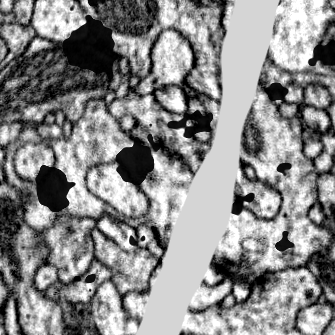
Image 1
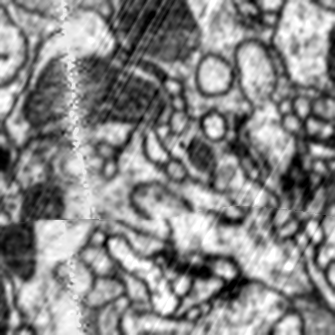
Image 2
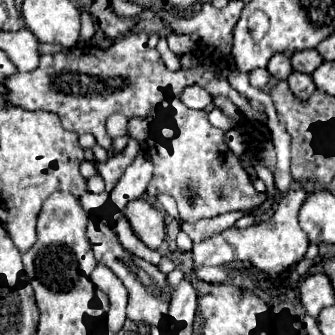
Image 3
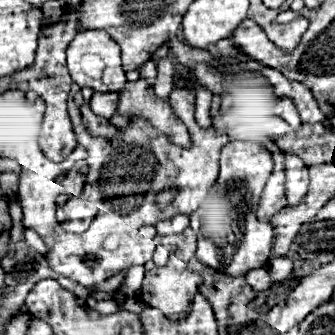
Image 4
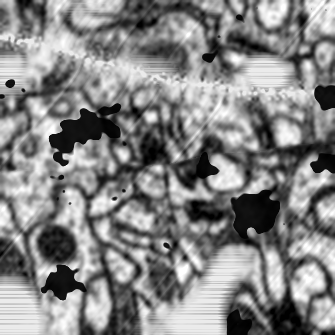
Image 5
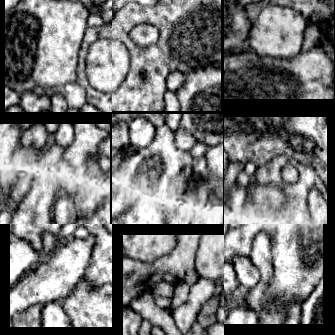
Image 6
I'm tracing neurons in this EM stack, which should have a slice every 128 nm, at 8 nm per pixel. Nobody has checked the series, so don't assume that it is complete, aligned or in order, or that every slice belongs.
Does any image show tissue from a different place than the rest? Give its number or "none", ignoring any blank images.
none

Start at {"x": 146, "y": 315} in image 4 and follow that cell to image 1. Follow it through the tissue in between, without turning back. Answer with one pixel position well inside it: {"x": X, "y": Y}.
{"x": 111, "y": 322}

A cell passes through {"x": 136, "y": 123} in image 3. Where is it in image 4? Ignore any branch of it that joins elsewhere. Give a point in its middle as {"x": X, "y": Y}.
{"x": 93, "y": 59}

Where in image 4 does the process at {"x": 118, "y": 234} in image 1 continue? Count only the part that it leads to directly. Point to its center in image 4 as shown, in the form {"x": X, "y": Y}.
{"x": 176, "y": 224}

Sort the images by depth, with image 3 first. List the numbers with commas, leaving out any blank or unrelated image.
3, 5, 6, 2, 1, 4

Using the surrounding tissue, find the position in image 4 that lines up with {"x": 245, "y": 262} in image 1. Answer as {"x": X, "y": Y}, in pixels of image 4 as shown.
{"x": 98, "y": 270}

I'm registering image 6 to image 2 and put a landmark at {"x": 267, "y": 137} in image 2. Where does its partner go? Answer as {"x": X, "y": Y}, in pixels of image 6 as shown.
{"x": 86, "y": 151}

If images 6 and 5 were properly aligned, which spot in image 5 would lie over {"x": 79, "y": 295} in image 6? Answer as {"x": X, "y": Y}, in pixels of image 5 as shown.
{"x": 284, "y": 253}

